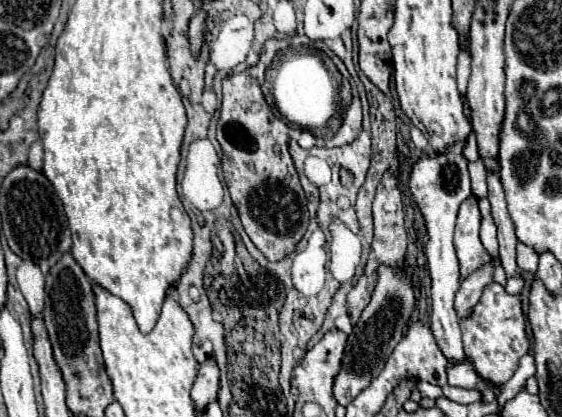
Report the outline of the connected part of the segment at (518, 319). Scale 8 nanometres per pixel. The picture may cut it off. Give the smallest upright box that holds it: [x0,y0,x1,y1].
[461,282,529,386]

